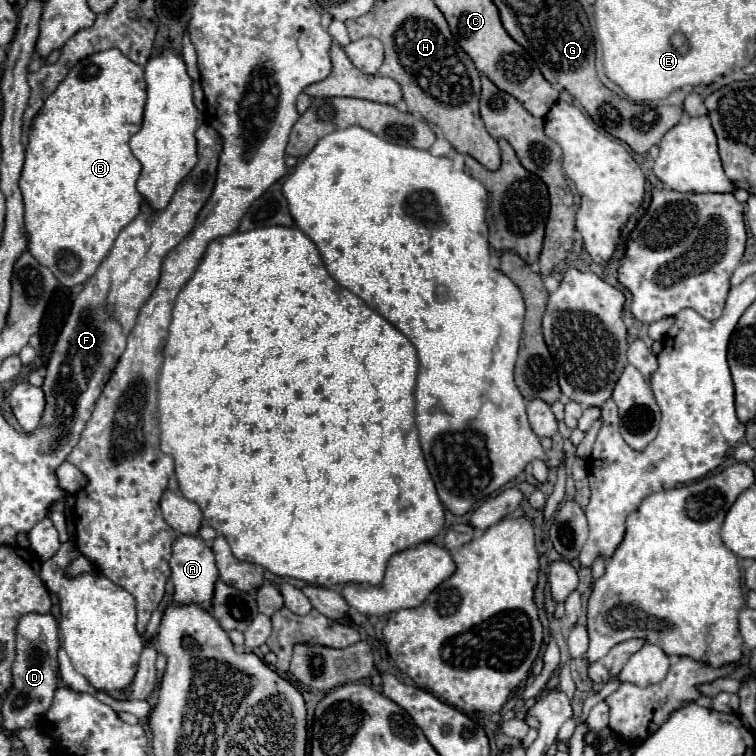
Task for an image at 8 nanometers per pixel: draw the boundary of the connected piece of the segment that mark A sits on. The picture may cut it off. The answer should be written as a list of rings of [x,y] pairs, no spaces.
[[[178,535],[172,543],[170,569],[172,569],[172,581],[174,581],[174,601],[176,603],[196,603],[208,609],[212,601],[214,583],[218,581],[218,571],[216,571],[212,549],[206,547],[206,543],[200,537]]]

